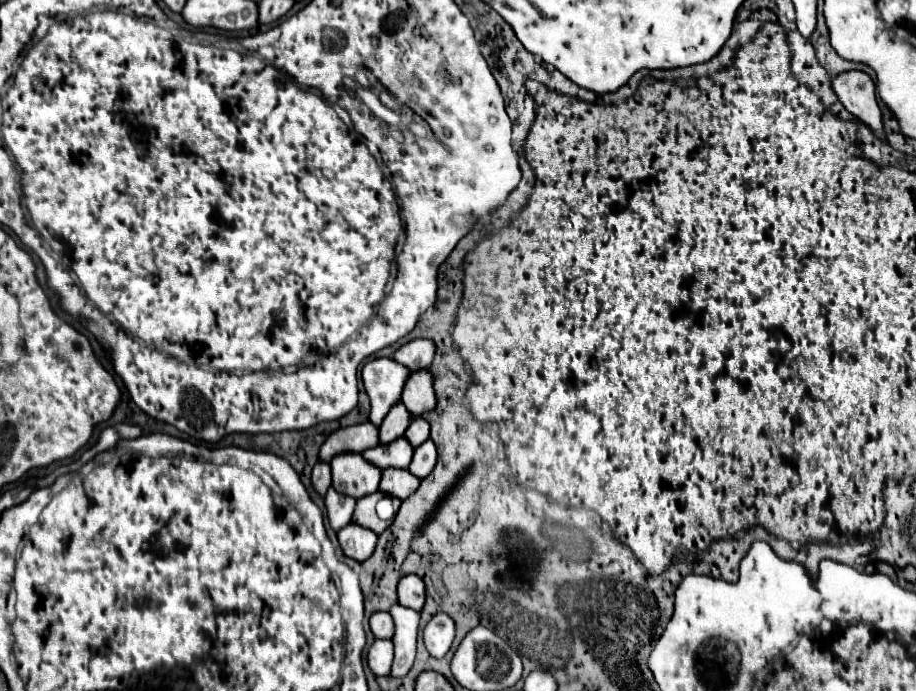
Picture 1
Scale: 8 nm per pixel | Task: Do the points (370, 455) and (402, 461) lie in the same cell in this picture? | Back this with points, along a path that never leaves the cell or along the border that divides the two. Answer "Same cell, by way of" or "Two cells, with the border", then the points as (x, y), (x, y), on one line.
Same cell, by way of (386, 460)

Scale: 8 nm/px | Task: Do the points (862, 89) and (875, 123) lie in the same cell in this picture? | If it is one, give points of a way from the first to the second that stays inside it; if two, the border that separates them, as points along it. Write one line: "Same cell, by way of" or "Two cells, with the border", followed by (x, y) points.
Same cell, by way of (864, 106)

